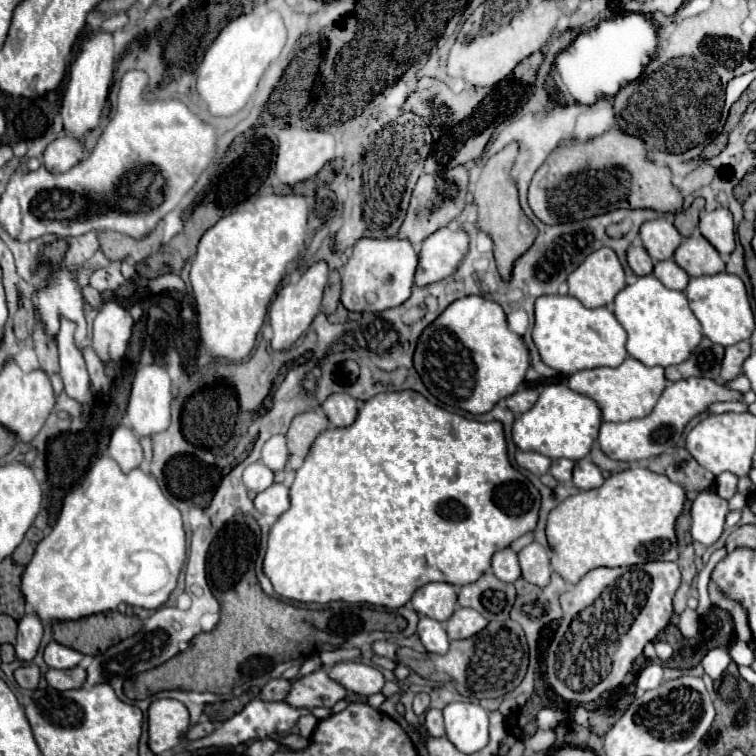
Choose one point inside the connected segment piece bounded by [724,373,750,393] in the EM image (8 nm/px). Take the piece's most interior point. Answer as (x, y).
(741, 383)

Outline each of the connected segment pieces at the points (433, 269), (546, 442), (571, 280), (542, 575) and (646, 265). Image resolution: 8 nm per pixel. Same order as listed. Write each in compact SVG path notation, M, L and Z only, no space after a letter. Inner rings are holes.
M440 227L422 241L416 285L424 287L450 277L468 253L470 237L464 229Z
M566 382L550 383L542 389L536 405L516 417L512 427L512 439L522 451L542 453L548 459L566 457L570 461L578 461L590 453L590 447L598 437L600 423L600 409L594 401L590 401L590 397L574 393Z
M608 247L590 253L568 275L568 295L576 297L584 307L604 307L624 287L624 269L616 253Z
M532 541L530 545L526 545L520 553L518 553L518 563L520 563L520 571L522 571L522 577L532 583L532 585L538 585L538 587L544 587L548 585L550 581L550 557L548 557L548 551Z
M630 245L626 251L626 261L636 275L650 275L654 269L654 265L652 265L646 249L642 249L642 245Z

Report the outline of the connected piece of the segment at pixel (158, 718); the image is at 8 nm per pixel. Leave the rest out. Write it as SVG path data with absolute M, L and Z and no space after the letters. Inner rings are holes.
M176 699L152 701L148 709L148 747L154 755L176 749L188 731L188 709Z

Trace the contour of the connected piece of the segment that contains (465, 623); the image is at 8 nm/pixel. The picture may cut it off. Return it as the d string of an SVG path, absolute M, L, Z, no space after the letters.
M458 607L452 617L446 621L446 633L450 639L466 639L474 633L482 631L488 625L488 621L470 607Z

